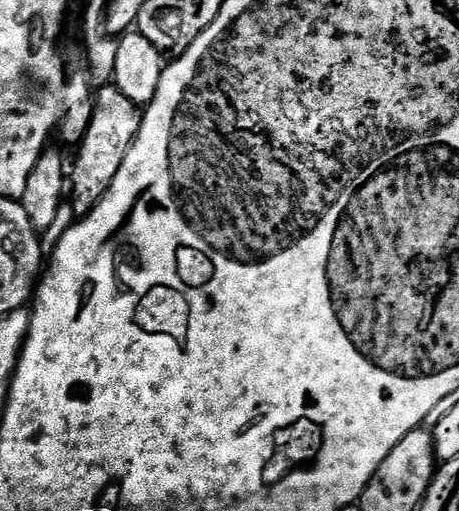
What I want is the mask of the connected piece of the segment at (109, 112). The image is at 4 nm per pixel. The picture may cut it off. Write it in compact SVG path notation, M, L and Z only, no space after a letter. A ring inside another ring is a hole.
M110 84L96 91L93 119L76 147L77 159L71 162L71 202L73 198L73 210L77 216L90 214L111 188L137 138L142 117L142 107L125 96L117 85Z

